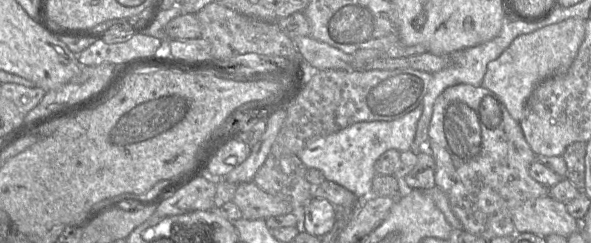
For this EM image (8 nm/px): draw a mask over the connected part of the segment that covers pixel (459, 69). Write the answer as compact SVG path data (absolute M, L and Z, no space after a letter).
M508 19L505 20L501 32L496 38L449 55L452 63L447 68L432 74L432 82L430 83L428 92L422 101L422 115L417 124L416 136L411 150L417 153L424 149L428 151L429 125L432 117L433 106L436 99L446 88L457 84L481 86L489 62L497 59L516 37L522 34L531 33L540 28L542 28L542 23L540 22L524 23Z

